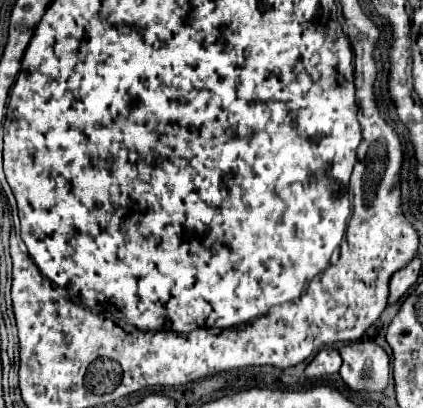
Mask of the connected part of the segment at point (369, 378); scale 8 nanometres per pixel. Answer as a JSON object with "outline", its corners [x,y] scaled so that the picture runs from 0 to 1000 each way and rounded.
{"outline":[[[849,836],[830,846],[811,846],[801,855],[811,900],[806,900],[806,924],[820,939],[830,958],[905,958],[920,939],[920,875],[915,865],[882,836]]]}

